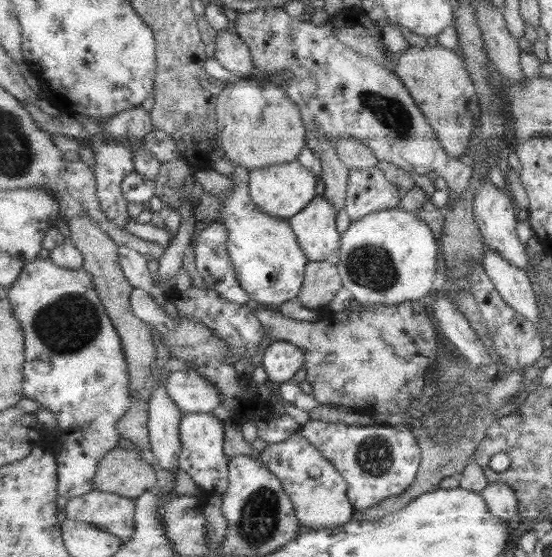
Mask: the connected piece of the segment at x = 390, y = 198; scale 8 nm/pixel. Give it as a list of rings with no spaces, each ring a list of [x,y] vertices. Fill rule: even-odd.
[[[378,167],[350,170],[345,210],[352,221],[383,209],[398,208],[402,197],[403,192]]]

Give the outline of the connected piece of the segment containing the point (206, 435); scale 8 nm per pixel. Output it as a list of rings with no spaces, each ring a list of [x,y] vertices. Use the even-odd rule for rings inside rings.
[[[187,413],[180,424],[182,451],[180,468],[189,474],[198,487],[221,498],[230,486],[230,458],[225,454],[226,426],[211,413]]]

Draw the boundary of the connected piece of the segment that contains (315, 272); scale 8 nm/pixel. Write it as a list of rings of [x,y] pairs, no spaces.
[[[332,259],[309,261],[306,266],[306,281],[298,299],[310,309],[327,305],[344,287],[338,265]]]

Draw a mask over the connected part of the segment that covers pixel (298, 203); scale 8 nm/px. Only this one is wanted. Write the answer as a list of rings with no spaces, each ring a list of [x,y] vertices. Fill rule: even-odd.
[[[298,161],[271,165],[252,171],[250,174],[250,195],[253,202],[262,211],[277,217],[290,219],[301,213],[319,195],[317,184],[318,178]]]

